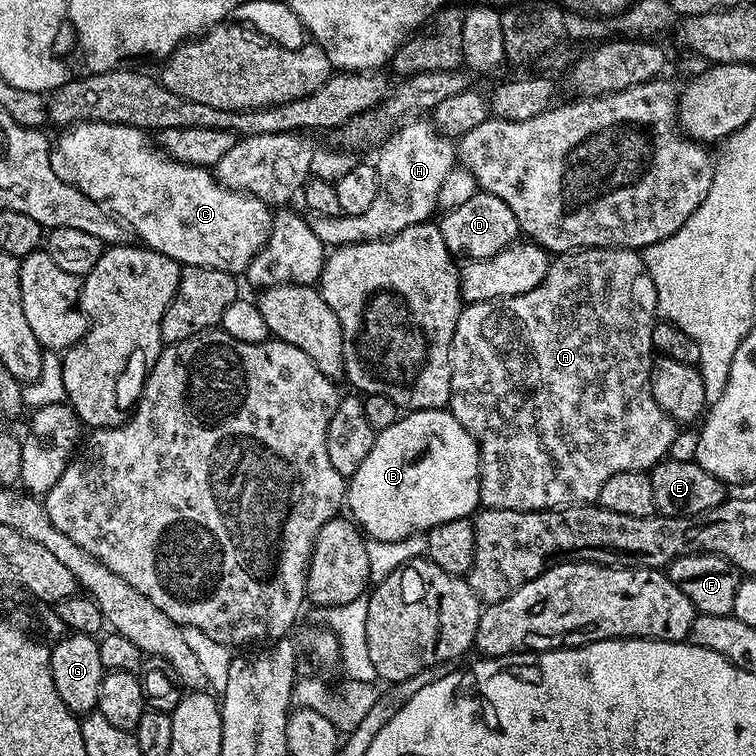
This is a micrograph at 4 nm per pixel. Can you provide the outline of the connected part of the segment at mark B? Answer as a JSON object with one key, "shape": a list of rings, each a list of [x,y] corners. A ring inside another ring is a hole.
{"shape":[[[421,408],[409,411],[401,415],[400,419],[394,422],[394,426],[386,426],[386,430],[376,433],[376,441],[366,454],[366,462],[358,466],[358,470],[347,481],[346,484],[346,508],[350,513],[351,519],[373,540],[401,540],[412,532],[424,532],[438,526],[440,523],[454,522],[456,519],[471,517],[473,513],[481,507],[480,503],[480,446],[476,439],[452,417],[451,411],[438,408]]]}

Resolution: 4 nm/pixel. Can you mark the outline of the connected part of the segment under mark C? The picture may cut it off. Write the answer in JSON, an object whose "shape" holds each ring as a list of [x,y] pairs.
{"shape":[[[90,119],[65,127],[61,132],[64,133],[54,140],[54,151],[51,153],[52,167],[61,180],[76,188],[87,200],[99,205],[121,225],[129,229],[132,227],[140,235],[141,245],[166,254],[182,266],[202,266],[244,274],[256,251],[268,240],[268,231],[272,228],[269,205],[256,196],[228,188],[207,168],[183,164],[159,147],[147,148],[144,143],[149,133],[145,129]]]}

